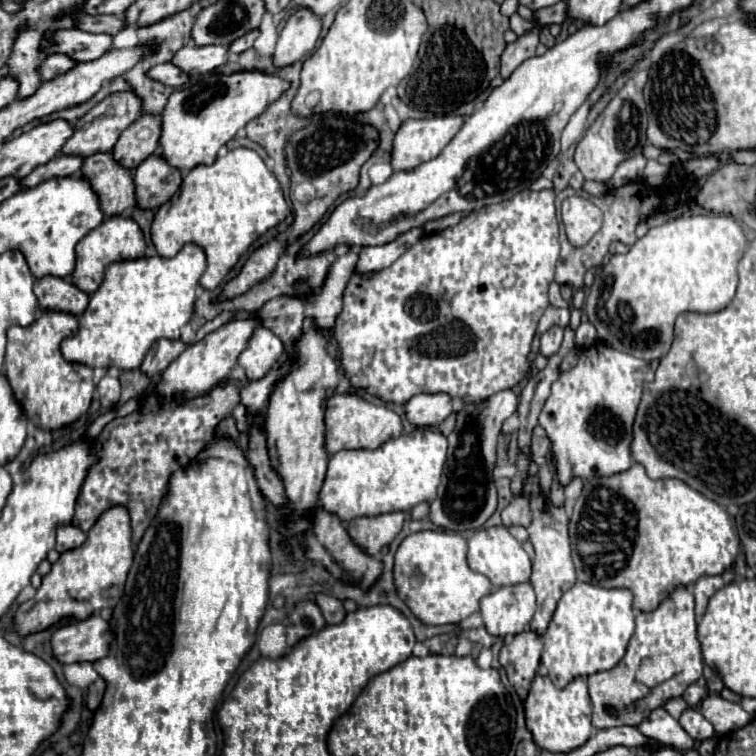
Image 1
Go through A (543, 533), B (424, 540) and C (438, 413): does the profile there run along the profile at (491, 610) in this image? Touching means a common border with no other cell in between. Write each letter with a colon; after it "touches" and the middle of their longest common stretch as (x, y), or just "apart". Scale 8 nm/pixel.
A: touches (535, 603)
B: touches (488, 593)
C: apart

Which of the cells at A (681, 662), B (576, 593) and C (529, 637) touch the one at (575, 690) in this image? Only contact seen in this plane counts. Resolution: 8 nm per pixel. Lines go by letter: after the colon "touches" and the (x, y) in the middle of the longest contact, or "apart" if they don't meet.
A: touches (591, 705)
B: touches (567, 684)
C: touches (529, 688)

